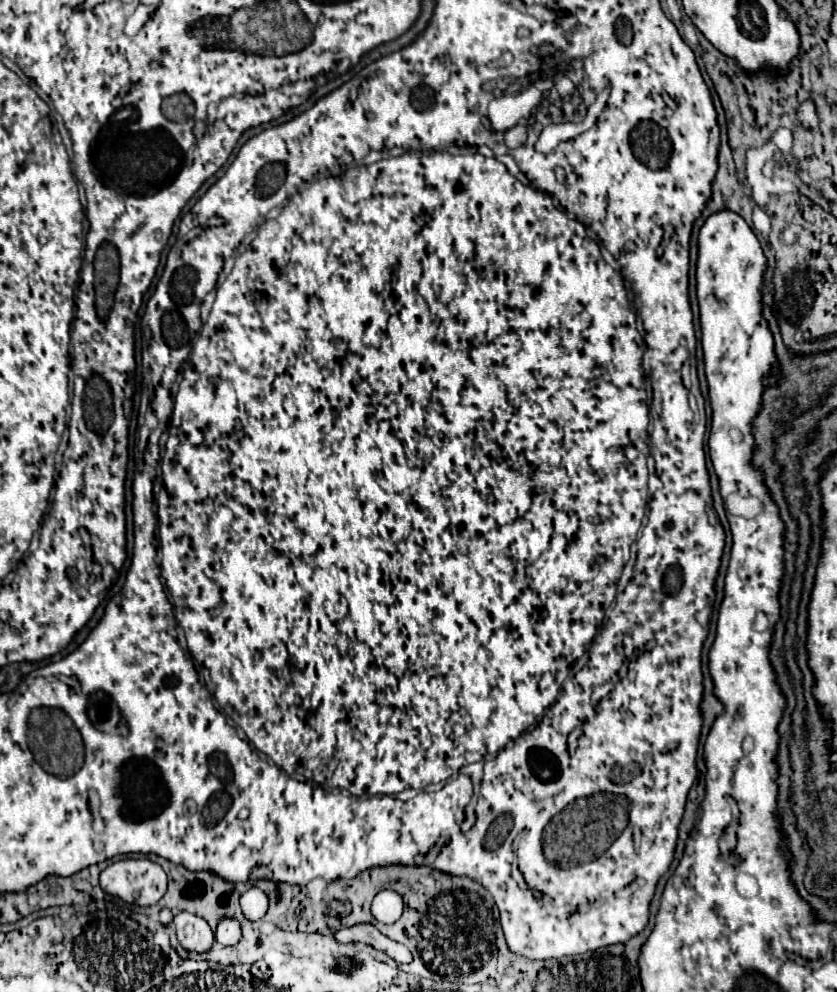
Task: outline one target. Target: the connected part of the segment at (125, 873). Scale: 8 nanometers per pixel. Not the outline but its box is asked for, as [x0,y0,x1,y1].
[101,860,167,906]

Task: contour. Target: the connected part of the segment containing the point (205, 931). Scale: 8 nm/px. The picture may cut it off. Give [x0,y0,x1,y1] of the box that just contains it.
[173,911,215,954]

